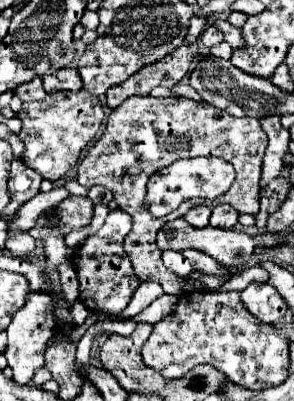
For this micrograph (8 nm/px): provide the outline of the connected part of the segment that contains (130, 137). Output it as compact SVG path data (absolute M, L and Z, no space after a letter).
M133 96L127 98L117 110L111 112L107 128L99 142L87 152L77 168L77 182L85 188L101 184L109 188L115 196L117 206L127 212L133 220L131 232L125 238L125 252L129 254L135 274L143 282L159 282L165 294L179 296L183 292L183 278L169 272L161 260L161 250L155 244L159 228L175 218L181 218L189 208L197 204L211 204L207 200L189 200L181 210L165 216L153 218L145 210L145 190L147 178L155 174L155 168L165 168L179 158L193 156L219 156L235 166L237 178L233 188L219 196L219 204L231 204L239 214L259 212L259 178L261 178L261 158L267 148L267 138L261 130L257 118L235 118L223 110L197 104L189 98L153 98L153 96Z

